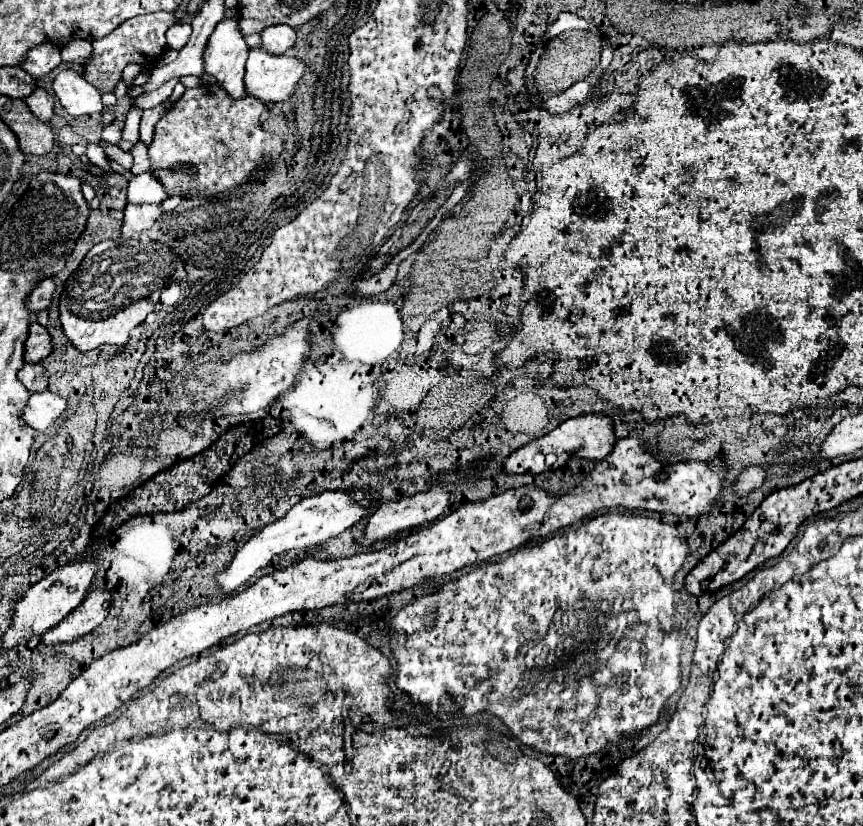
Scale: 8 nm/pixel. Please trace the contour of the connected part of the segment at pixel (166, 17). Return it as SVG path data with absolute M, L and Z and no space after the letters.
M154 12L154 14L144 14L130 18L128 22L120 24L116 32L108 34L102 40L96 40L92 44L92 54L88 62L84 64L84 80L94 84L100 92L114 92L116 84L122 80L122 70L126 64L140 64L146 66L148 62L160 58L166 50L166 30L174 26L178 18L174 12Z

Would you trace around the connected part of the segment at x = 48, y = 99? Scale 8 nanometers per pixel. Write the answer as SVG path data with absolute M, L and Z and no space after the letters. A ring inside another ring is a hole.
M42 88L34 90L34 94L28 96L24 102L28 104L30 112L32 112L38 120L42 120L42 122L46 122L46 124L50 122L52 110L54 110L54 98L52 98L46 90L42 90Z

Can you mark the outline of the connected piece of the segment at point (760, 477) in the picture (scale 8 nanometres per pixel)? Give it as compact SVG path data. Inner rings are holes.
M750 466L740 474L736 490L738 490L738 494L748 494L750 490L762 486L764 482L766 482L766 470L758 468L758 466Z

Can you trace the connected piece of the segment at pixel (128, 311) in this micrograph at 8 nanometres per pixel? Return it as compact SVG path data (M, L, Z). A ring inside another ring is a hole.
M158 298L150 300L136 300L124 310L116 312L114 316L108 316L106 320L92 322L92 326L68 326L70 328L70 342L80 350L80 352L90 352L96 350L104 344L114 344L114 346L126 346L130 340L130 330L136 328L136 320L142 322L146 316L154 310L158 304Z

